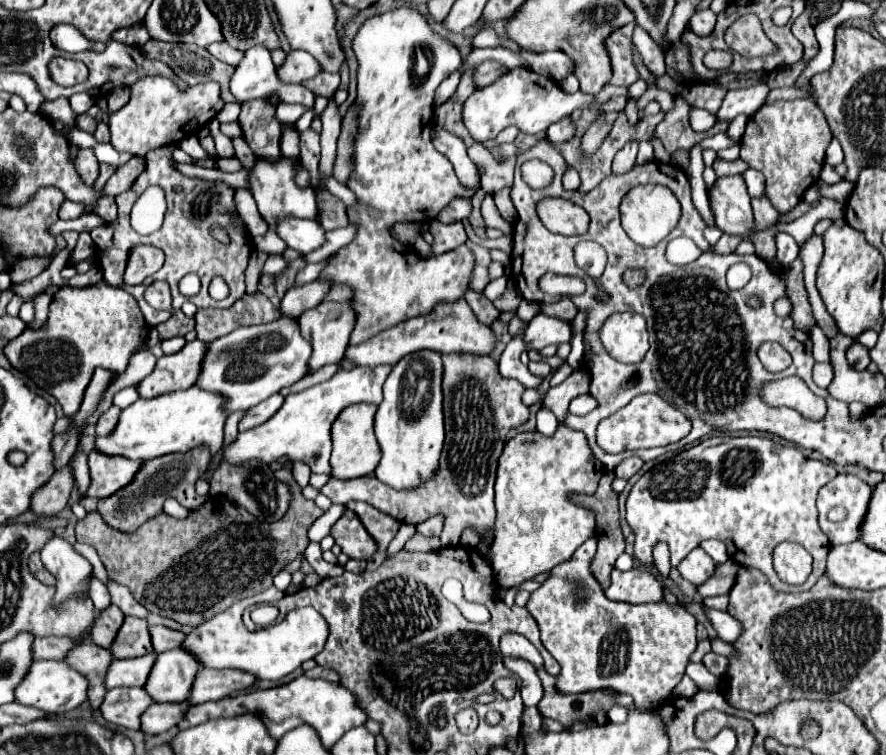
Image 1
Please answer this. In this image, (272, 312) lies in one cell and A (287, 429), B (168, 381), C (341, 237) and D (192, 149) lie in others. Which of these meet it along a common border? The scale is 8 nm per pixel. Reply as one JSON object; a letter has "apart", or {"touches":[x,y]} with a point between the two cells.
{"A":"apart","B":{"touches":[201,340]},"C":"apart","D":"apart"}

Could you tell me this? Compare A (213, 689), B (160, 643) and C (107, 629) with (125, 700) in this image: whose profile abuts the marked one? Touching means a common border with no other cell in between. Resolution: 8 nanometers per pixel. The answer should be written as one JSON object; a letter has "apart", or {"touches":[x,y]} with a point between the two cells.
{"A":"apart","B":"apart","C":"apart"}

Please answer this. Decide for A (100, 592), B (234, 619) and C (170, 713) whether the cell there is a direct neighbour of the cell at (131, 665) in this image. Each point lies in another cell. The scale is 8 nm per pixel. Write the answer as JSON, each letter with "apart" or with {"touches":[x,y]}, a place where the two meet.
{"A":"apart","B":"apart","C":"apart"}

